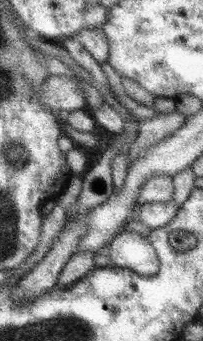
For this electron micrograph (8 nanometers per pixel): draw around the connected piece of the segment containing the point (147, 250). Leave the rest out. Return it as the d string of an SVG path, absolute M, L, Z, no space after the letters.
M124 231L110 241L109 247L107 254L115 266L130 269L144 277L159 271L160 259L148 237Z

